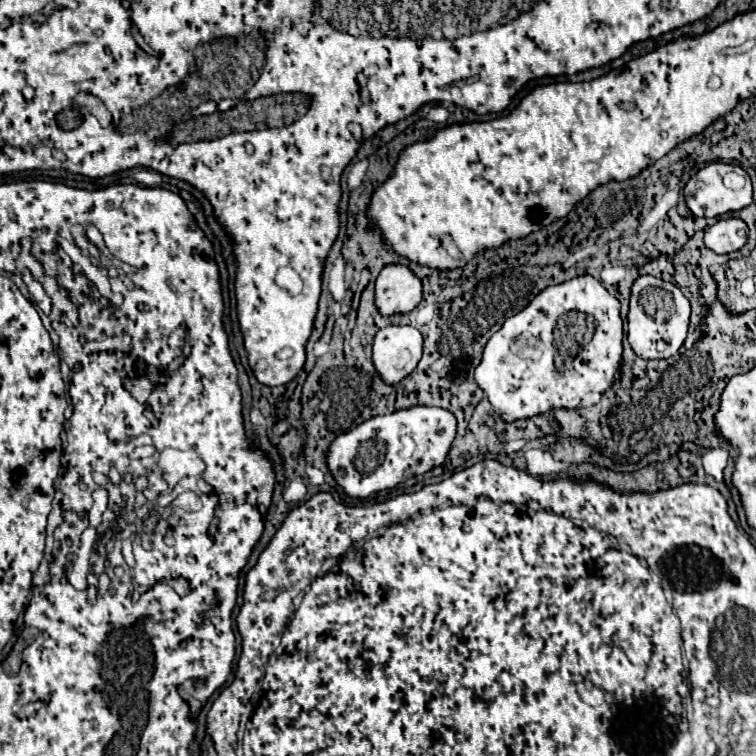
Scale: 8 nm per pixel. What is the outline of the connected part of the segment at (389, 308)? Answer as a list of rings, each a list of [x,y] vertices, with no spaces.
[[[390,263],[376,279],[376,307],[382,315],[408,313],[422,299],[422,281],[408,265]]]

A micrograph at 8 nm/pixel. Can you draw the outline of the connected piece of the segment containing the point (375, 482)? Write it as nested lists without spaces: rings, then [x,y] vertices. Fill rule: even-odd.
[[[416,405],[382,417],[372,417],[338,435],[328,451],[328,467],[350,497],[364,499],[376,491],[396,487],[406,477],[426,473],[448,459],[456,439],[456,417],[442,407]]]

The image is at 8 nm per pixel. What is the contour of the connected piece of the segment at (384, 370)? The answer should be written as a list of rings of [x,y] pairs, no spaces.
[[[388,325],[374,337],[372,359],[384,383],[394,385],[410,375],[422,357],[422,333],[412,325]]]

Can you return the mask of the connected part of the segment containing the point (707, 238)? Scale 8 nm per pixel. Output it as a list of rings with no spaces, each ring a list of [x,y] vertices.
[[[718,219],[704,231],[704,243],[714,253],[732,253],[746,243],[748,227],[742,219]]]

